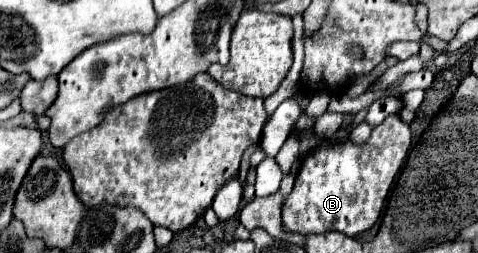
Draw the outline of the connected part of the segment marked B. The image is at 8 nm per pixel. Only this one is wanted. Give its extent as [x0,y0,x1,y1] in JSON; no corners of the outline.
[283,115,411,237]

